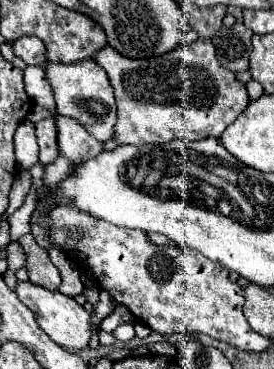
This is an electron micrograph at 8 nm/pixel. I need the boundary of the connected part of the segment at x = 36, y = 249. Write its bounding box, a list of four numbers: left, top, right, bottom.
[20,234,62,291]

